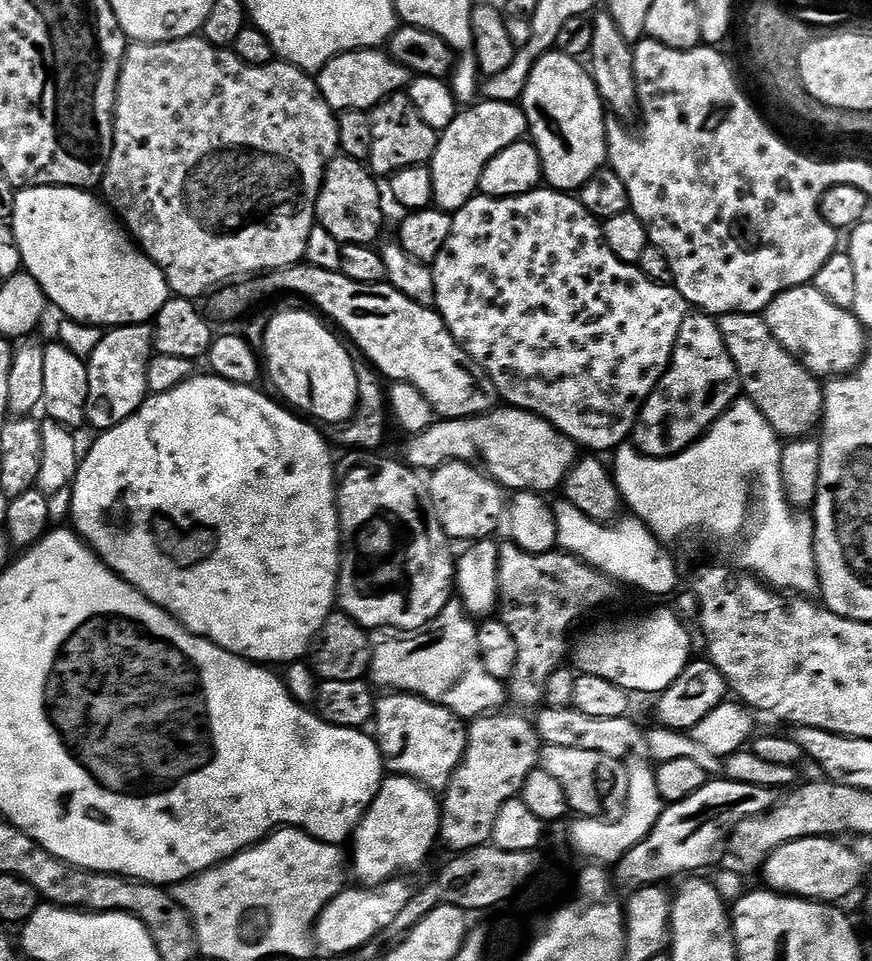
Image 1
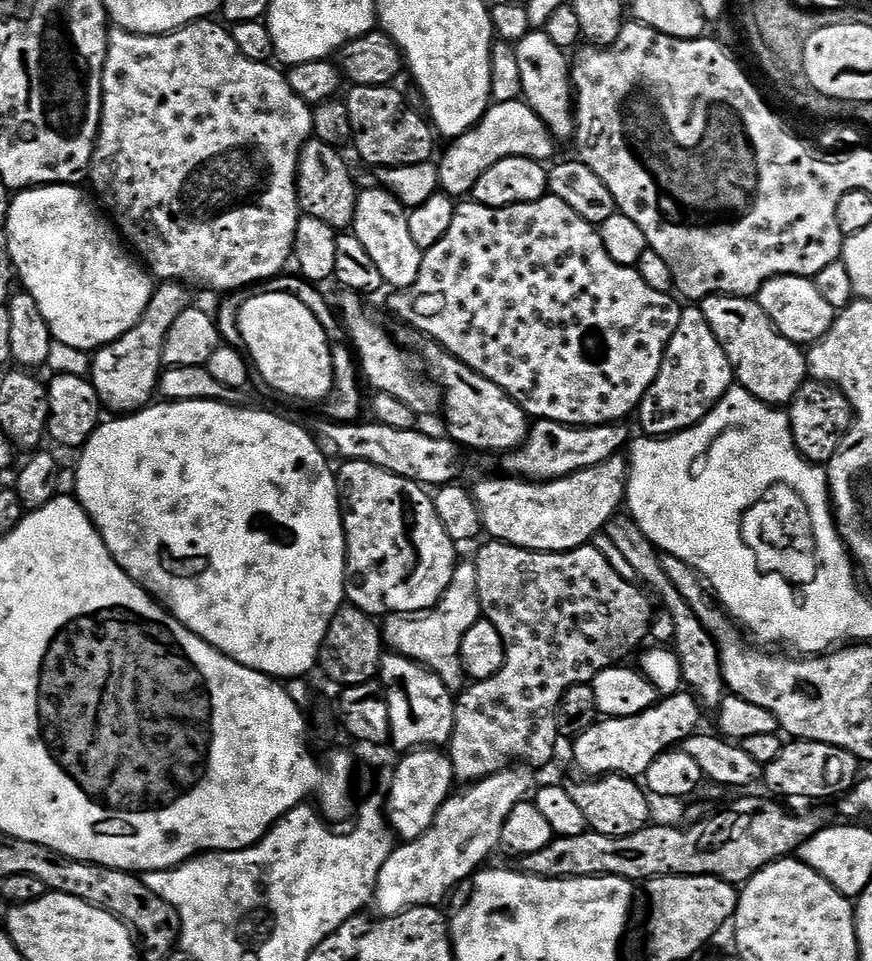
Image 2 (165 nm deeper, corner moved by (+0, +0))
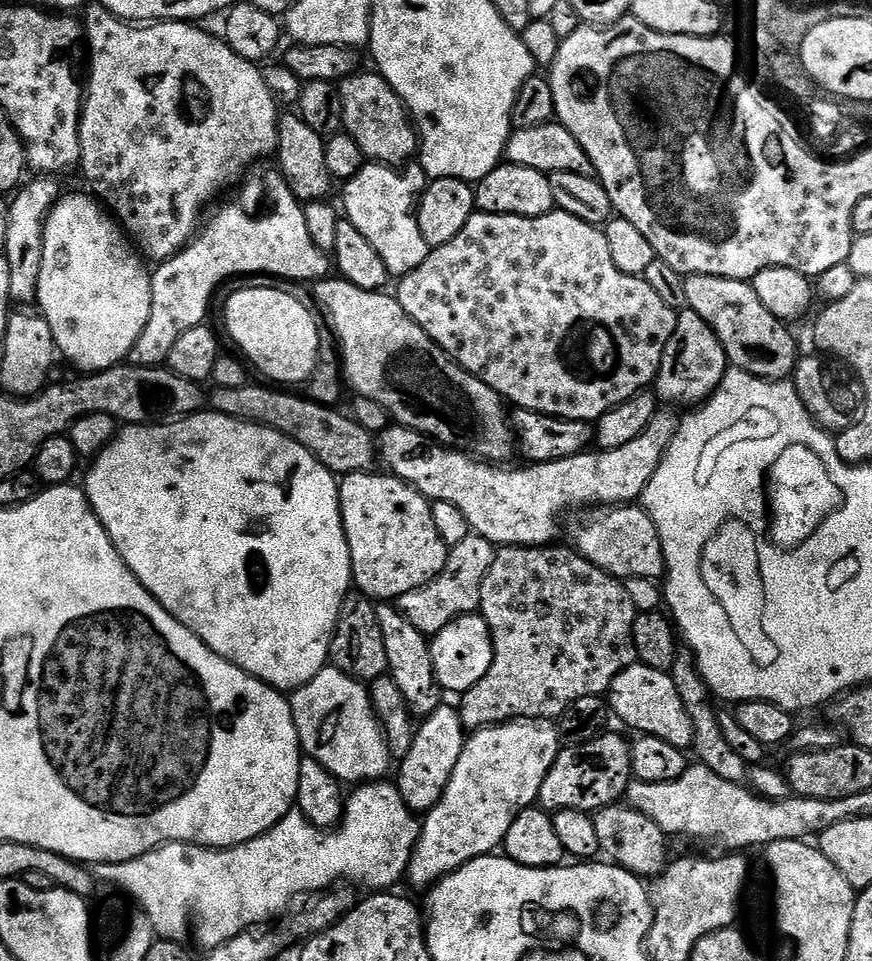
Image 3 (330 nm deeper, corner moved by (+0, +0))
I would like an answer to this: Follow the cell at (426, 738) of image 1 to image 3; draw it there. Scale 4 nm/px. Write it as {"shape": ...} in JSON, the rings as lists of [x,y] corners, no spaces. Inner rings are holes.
{"shape":[[[392,602],[376,604],[376,617],[382,630],[382,638],[386,642],[386,658],[388,672],[398,682],[398,690],[402,690],[402,698],[406,698],[406,706],[410,706],[412,715],[423,718],[434,714],[442,706],[442,689],[434,678],[434,662],[429,637],[423,636],[401,614],[399,607]]]}

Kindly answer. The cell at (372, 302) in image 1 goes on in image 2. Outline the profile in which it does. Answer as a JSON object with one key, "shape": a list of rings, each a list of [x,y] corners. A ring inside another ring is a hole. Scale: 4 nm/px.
{"shape":[[[432,342],[427,346],[429,348],[422,352],[422,356],[426,361],[426,368],[431,379],[440,385],[444,407],[442,416],[448,419],[447,435],[455,440],[457,445],[463,446],[465,449],[467,449],[466,447],[477,448],[480,452],[503,454],[520,447],[530,431],[530,417],[527,412],[522,410],[522,406],[518,406],[518,402],[509,398],[508,393],[503,392],[498,386],[494,386],[494,382],[490,382],[490,378],[482,378],[482,374],[470,370],[470,366],[466,366],[458,358],[454,358],[444,351],[439,344]]]}

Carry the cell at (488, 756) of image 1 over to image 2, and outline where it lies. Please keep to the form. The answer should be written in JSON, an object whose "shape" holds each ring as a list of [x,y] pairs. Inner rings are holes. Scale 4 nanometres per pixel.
{"shape":[[[489,539],[487,543],[481,546],[480,553],[474,557],[474,563],[478,570],[478,598],[480,599],[480,611],[483,619],[489,620],[494,626],[494,630],[498,630],[498,634],[502,634],[504,665],[502,670],[498,670],[498,674],[494,674],[494,678],[469,683],[455,697],[454,730],[452,731],[452,739],[446,745],[446,755],[452,761],[453,777],[459,783],[461,780],[461,785],[464,786],[471,786],[478,780],[485,780],[506,768],[519,764],[533,766],[532,764],[550,763],[552,755],[556,752],[556,740],[561,739],[561,734],[556,729],[556,711],[566,694],[566,690],[570,690],[570,686],[575,684],[591,684],[603,668],[615,668],[623,665],[627,661],[624,659],[644,639],[646,641],[649,639],[650,625],[654,615],[654,604],[649,593],[639,583],[622,578],[622,574],[618,574],[618,570],[614,570],[614,566],[610,566],[610,562],[606,562],[606,558],[602,558],[602,554],[594,546],[575,548],[569,552],[535,552],[534,550],[519,548],[513,544],[503,544],[501,540]]]}

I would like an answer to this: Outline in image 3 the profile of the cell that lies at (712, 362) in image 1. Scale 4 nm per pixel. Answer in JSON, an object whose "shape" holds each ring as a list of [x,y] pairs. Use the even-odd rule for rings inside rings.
{"shape":[[[684,310],[677,315],[674,334],[670,342],[666,342],[666,350],[662,354],[660,369],[654,381],[654,391],[665,405],[692,404],[699,406],[714,395],[724,375],[730,371],[728,355],[710,325],[691,310]]]}

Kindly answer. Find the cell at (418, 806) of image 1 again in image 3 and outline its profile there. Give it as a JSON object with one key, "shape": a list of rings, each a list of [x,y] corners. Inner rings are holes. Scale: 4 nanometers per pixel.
{"shape":[[[441,706],[434,710],[434,714],[423,717],[422,723],[416,729],[416,738],[414,746],[410,748],[410,754],[406,754],[406,758],[398,764],[398,787],[411,812],[427,814],[440,801],[450,782],[450,774],[454,774],[454,766],[458,766],[458,758],[462,758],[465,739],[466,729],[455,707]]]}

